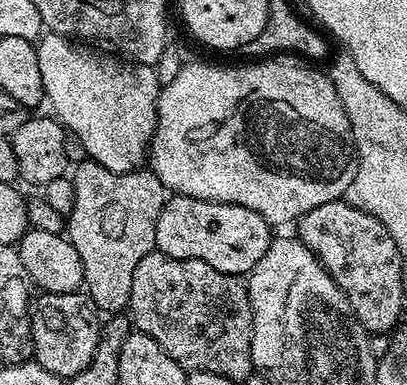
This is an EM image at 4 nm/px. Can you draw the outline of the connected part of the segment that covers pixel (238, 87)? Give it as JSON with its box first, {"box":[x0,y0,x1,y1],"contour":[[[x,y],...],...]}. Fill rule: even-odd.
{"box":[149,54,357,226],"contour":[[[276,54],[270,58],[259,58],[254,62],[243,62],[247,64],[239,64],[236,68],[226,68],[223,64],[191,64],[184,63],[177,74],[177,78],[168,85],[162,86],[159,93],[159,121],[155,123],[155,137],[151,139],[151,147],[149,149],[149,164],[151,160],[151,168],[155,171],[155,176],[160,180],[162,187],[168,193],[177,196],[192,196],[198,200],[208,200],[209,202],[217,202],[218,204],[236,204],[237,206],[245,206],[249,210],[253,210],[257,214],[261,214],[261,218],[267,220],[268,225],[276,226],[275,224],[287,224],[290,222],[298,222],[309,210],[313,210],[317,206],[325,206],[325,202],[333,202],[334,200],[344,199],[349,190],[349,186],[355,177],[355,166],[357,157],[355,155],[355,140],[351,136],[351,127],[349,126],[349,118],[345,114],[345,106],[341,106],[341,98],[337,98],[337,90],[333,86],[330,75],[326,71],[318,72],[318,67],[312,66],[310,63],[304,62],[300,57],[294,54]]]}

